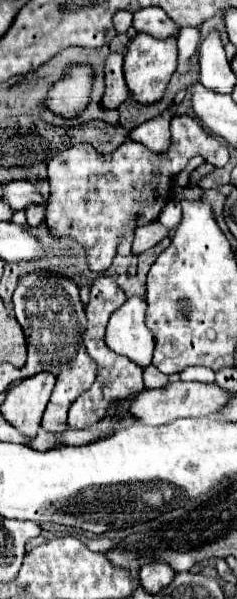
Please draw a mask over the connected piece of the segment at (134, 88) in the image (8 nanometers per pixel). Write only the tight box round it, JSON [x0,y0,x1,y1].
[125,34,177,104]

